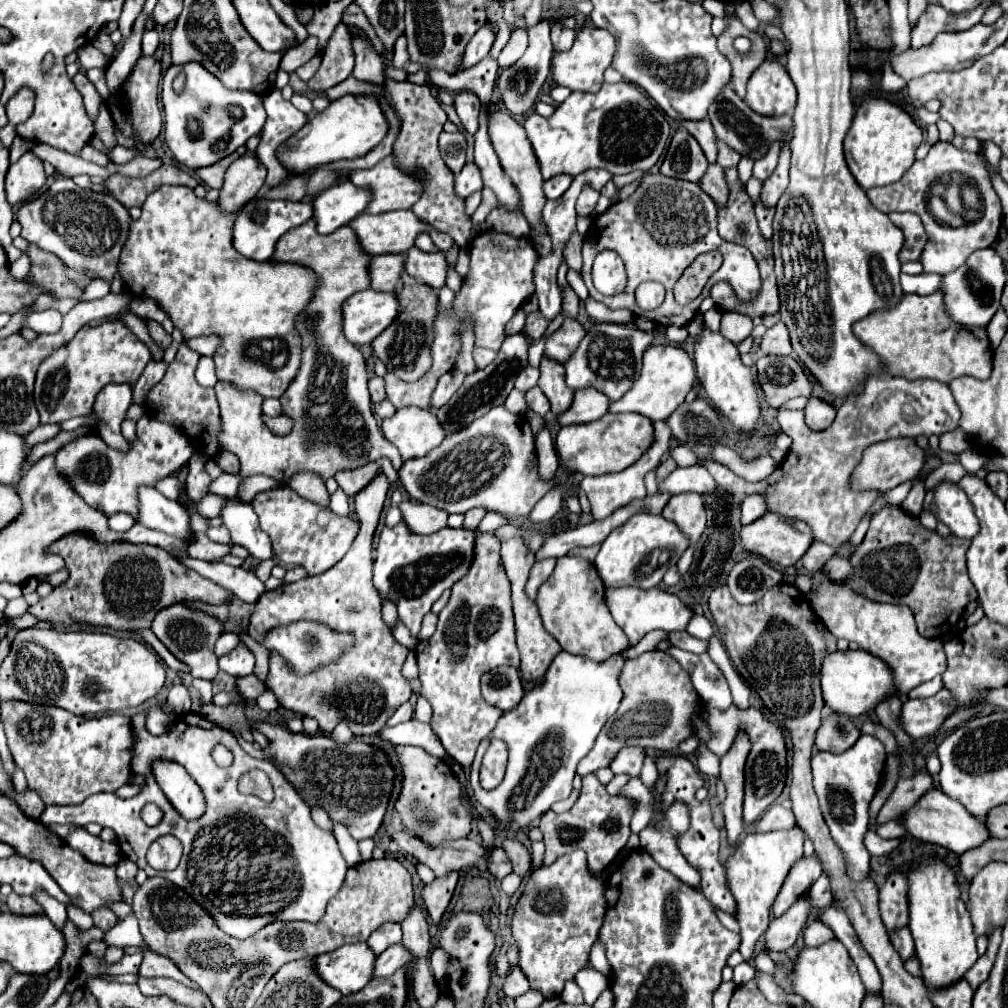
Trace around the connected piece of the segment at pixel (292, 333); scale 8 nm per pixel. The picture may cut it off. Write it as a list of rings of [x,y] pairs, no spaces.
[[[160,186],[146,198],[142,216],[130,224],[130,236],[124,244],[118,272],[132,294],[154,298],[186,340],[210,334],[222,338],[222,346],[214,354],[218,380],[232,382],[240,390],[254,390],[264,398],[280,398],[300,370],[302,346],[296,316],[312,302],[312,294],[316,294],[320,282],[316,282],[316,276],[306,266],[276,260],[252,262],[236,254],[232,246],[232,222],[236,222],[236,214],[240,212],[228,214],[220,210],[218,202],[198,198],[188,186]]]

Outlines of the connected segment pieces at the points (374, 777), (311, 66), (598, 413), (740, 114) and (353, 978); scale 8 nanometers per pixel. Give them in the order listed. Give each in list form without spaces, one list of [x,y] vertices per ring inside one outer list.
[[[256,722],[254,728],[272,740],[266,752],[278,762],[284,762],[284,776],[300,790],[308,804],[320,804],[328,816],[342,822],[356,840],[374,836],[380,830],[396,776],[384,750],[358,740],[336,744],[326,736],[292,734],[270,722]]]
[[[316,54],[310,62],[306,62],[300,70],[296,70],[296,74],[300,76],[300,80],[304,80],[304,82],[308,82],[314,74],[316,74],[316,70],[318,70],[318,66],[320,66],[320,56]]]
[[[584,388],[584,390],[574,392],[574,402],[570,410],[560,414],[558,422],[562,426],[594,422],[608,412],[608,406],[610,406],[610,398],[604,398],[604,394],[600,394],[598,390]]]
[[[730,86],[724,88],[722,96],[712,104],[708,114],[710,114],[710,122],[714,126],[718,140],[726,142],[740,156],[748,156],[752,160],[762,158],[762,154],[768,152],[768,146],[772,146],[772,142],[780,142],[780,146],[784,146],[788,132],[792,128],[792,116],[770,116],[768,118],[768,116],[754,114]]]
[[[366,942],[340,946],[334,952],[320,954],[316,958],[318,974],[344,996],[360,992],[372,980],[372,966],[376,966],[376,954],[368,950]]]

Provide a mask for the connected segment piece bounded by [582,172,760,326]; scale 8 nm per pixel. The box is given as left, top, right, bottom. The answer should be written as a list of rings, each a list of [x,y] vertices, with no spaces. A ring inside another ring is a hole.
[[[652,172],[644,174],[636,192],[628,200],[612,204],[602,216],[596,216],[584,238],[582,276],[590,290],[590,298],[606,304],[612,310],[628,308],[636,316],[648,318],[662,326],[686,326],[688,322],[692,322],[692,318],[698,314],[700,302],[710,294],[712,284],[716,284],[720,280],[728,280],[736,288],[736,294],[740,300],[752,300],[760,290],[760,274],[758,274],[756,260],[752,258],[752,254],[746,246],[728,244],[718,236],[718,230],[716,230],[718,216],[716,214],[718,214],[716,204],[712,202],[712,198],[708,198],[708,194],[704,194],[704,190],[700,190],[698,184],[686,182],[686,180],[674,180],[674,178],[668,178],[662,174],[652,174]],[[606,248],[618,252],[626,264],[628,286],[622,294],[604,296],[592,286],[592,274],[590,274],[592,260],[598,252],[602,252]],[[710,250],[718,250],[724,256],[720,270],[716,274],[712,274],[712,284],[706,284],[704,292],[688,306],[676,304],[674,294],[672,294],[676,280],[682,276],[682,272],[692,264],[692,260],[698,254],[704,254]],[[646,280],[662,282],[666,288],[666,300],[662,302],[660,308],[656,308],[652,312],[644,312],[634,300],[634,290],[638,288],[640,282],[646,282]]]

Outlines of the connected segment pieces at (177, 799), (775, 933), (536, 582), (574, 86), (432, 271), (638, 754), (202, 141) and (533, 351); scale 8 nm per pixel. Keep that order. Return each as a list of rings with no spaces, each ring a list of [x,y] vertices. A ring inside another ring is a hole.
[[[154,760],[152,774],[166,798],[172,802],[172,806],[176,806],[176,810],[180,810],[184,818],[192,820],[204,814],[204,796],[184,766],[168,760]]]
[[[804,894],[794,906],[792,910],[788,910],[784,916],[774,918],[764,934],[764,946],[768,950],[788,950],[790,946],[794,946],[798,934],[802,932],[806,918],[810,912],[810,904],[808,904],[808,894]]]
[[[544,558],[544,560],[540,560],[540,562],[536,562],[536,564],[532,566],[530,578],[528,578],[528,582],[526,582],[526,596],[528,596],[530,600],[536,598],[538,586],[552,574],[554,566],[556,566],[556,558]]]
[[[582,26],[576,32],[576,40],[570,50],[566,52],[554,52],[552,56],[552,80],[558,86],[566,86],[570,90],[578,92],[596,92],[600,90],[604,82],[604,70],[612,64],[616,52],[616,38],[608,30],[600,30],[596,26]]]
[[[410,248],[406,260],[406,272],[412,278],[420,278],[424,284],[432,286],[434,290],[440,290],[442,286],[446,286],[448,264],[444,254],[428,254],[418,248]]]
[[[622,748],[616,758],[612,760],[610,768],[614,774],[628,774],[628,776],[640,776],[644,762],[644,750],[642,748]]]
[[[198,62],[172,64],[162,80],[162,106],[164,106],[164,138],[172,154],[180,164],[190,170],[212,166],[232,154],[238,146],[254,134],[260,134],[266,122],[266,112],[258,94],[248,90],[228,90],[222,82],[204,70]],[[178,72],[186,72],[186,88],[182,94],[174,94],[172,80]]]
[[[544,338],[537,342],[530,344],[528,349],[528,364],[532,367],[538,368],[540,365],[541,357],[544,353]]]

